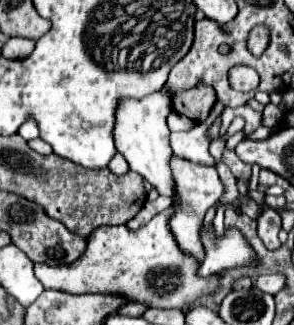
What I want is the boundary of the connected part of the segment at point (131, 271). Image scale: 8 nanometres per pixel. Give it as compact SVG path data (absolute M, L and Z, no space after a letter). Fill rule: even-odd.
M171 207L161 215L155 215L145 227L129 231L125 225L101 225L89 235L87 251L69 265L45 265L35 263L35 275L45 289L59 289L67 293L89 291L125 291L133 295L133 301L161 309L187 309L201 295L217 291L217 275L209 279L197 277L199 263L185 259L175 245L169 231Z

